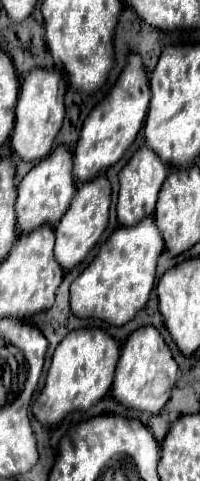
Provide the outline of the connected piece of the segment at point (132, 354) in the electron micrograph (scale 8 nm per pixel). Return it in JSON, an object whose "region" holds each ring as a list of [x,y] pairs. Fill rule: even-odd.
{"region":[[[148,325],[134,331],[124,343],[116,367],[116,377],[112,383],[112,397],[128,409],[138,409],[150,415],[158,415],[166,407],[170,393],[176,387],[176,381],[178,381],[178,365],[172,357],[172,351],[164,343],[162,335],[152,325]]]}

